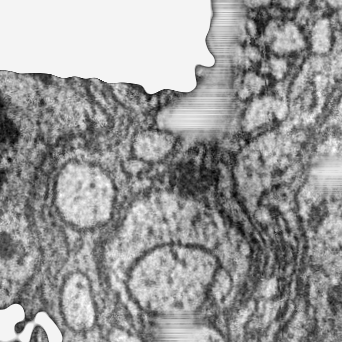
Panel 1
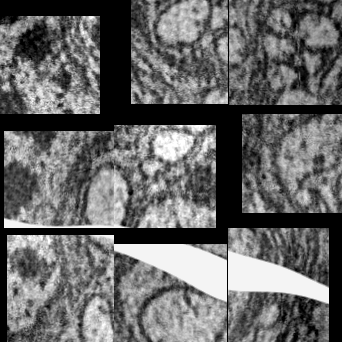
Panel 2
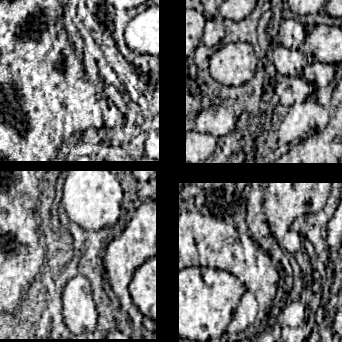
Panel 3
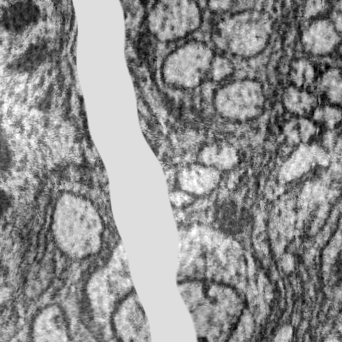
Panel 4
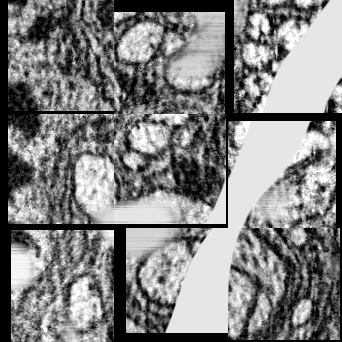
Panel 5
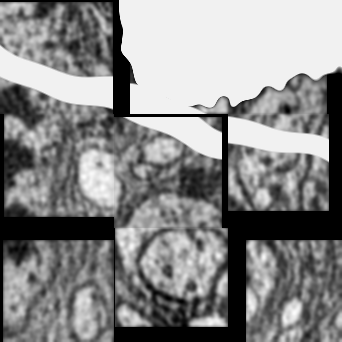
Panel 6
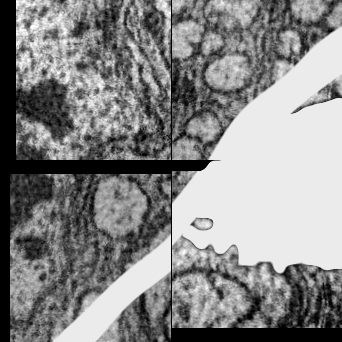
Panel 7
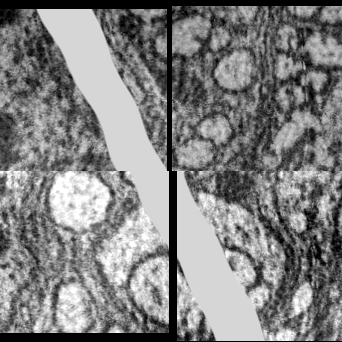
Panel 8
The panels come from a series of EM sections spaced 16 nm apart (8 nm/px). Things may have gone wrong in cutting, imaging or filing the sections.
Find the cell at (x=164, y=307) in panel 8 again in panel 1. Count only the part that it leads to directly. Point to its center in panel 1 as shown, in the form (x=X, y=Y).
(x=171, y=281)

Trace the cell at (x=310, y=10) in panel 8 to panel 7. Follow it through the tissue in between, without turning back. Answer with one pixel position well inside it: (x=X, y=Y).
(x=308, y=8)

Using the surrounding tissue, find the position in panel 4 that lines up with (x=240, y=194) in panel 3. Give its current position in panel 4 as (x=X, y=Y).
(x=248, y=210)

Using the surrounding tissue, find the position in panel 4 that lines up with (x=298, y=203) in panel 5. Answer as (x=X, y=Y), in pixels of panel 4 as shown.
(x=294, y=221)

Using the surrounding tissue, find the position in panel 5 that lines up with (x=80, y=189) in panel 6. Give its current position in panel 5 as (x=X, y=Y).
(x=78, y=202)

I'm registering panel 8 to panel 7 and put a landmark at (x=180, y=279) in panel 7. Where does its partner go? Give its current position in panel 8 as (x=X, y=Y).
(x=147, y=263)

